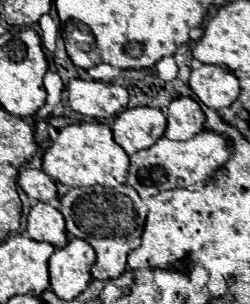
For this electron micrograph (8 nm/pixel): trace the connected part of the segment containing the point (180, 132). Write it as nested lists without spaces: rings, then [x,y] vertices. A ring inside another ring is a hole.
[[[175,97],[165,107],[165,129],[163,135],[167,139],[189,139],[197,131],[203,129],[203,113],[199,105],[189,97]]]

